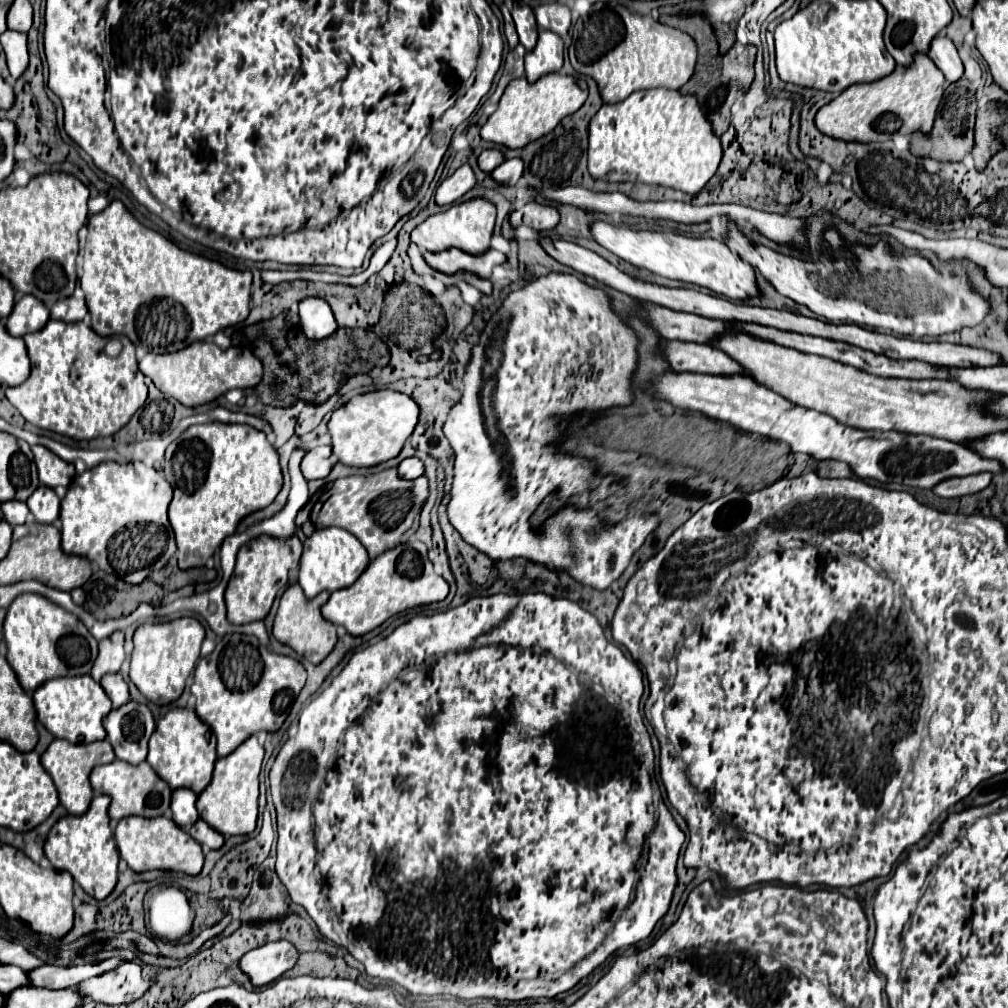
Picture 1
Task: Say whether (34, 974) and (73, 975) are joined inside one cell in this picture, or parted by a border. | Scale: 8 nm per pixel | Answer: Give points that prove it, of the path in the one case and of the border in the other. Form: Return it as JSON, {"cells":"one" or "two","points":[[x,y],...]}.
{"cells":"one","points":[[53,976]]}

